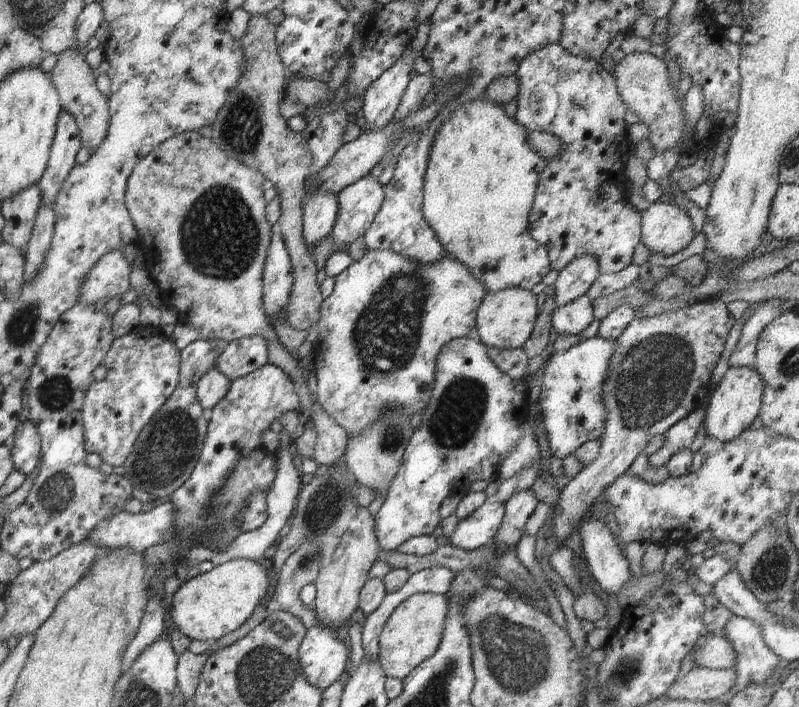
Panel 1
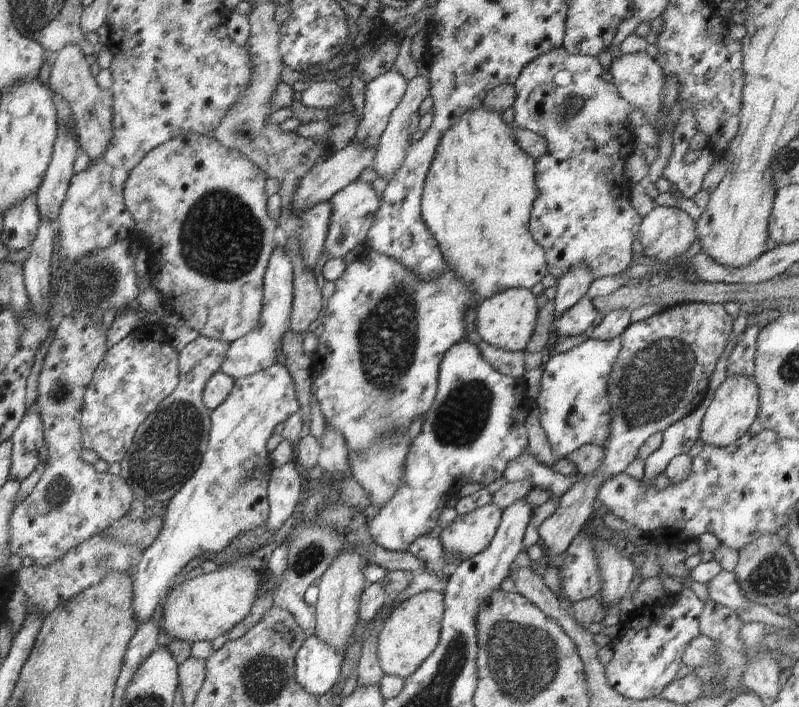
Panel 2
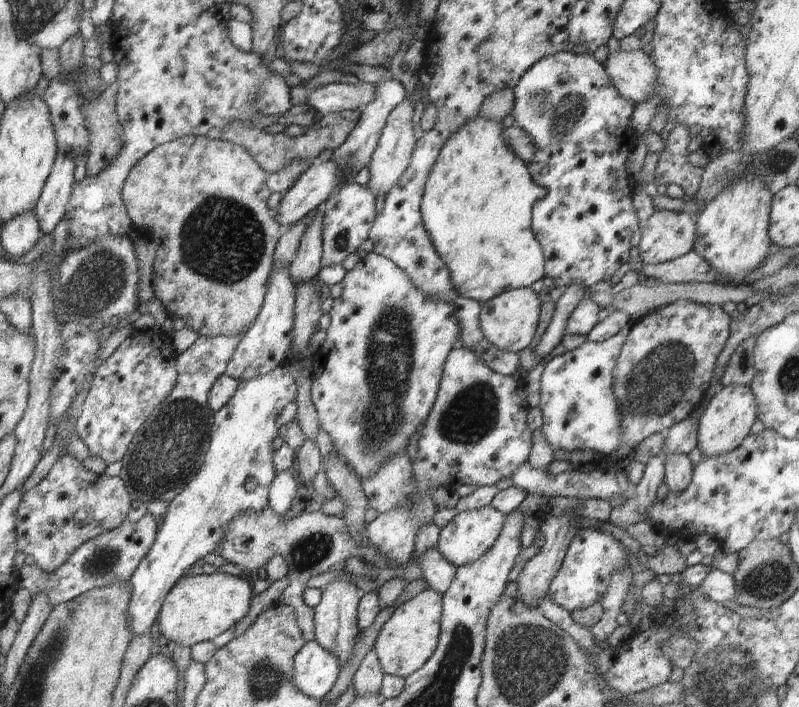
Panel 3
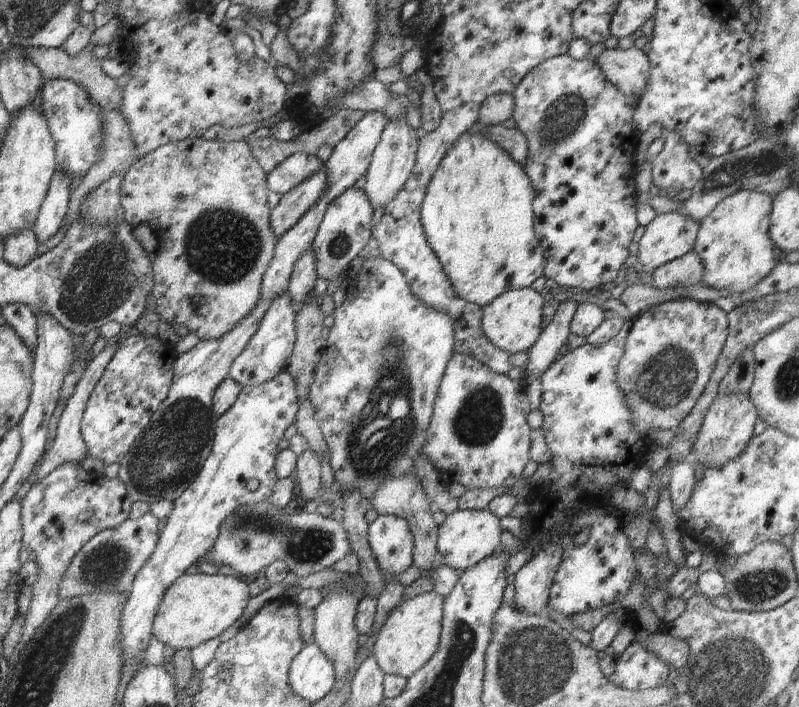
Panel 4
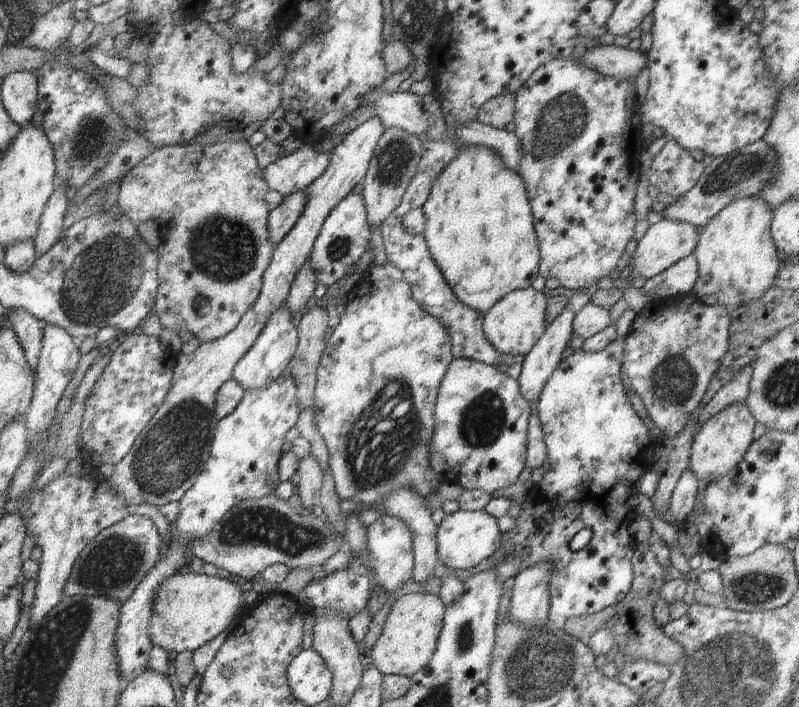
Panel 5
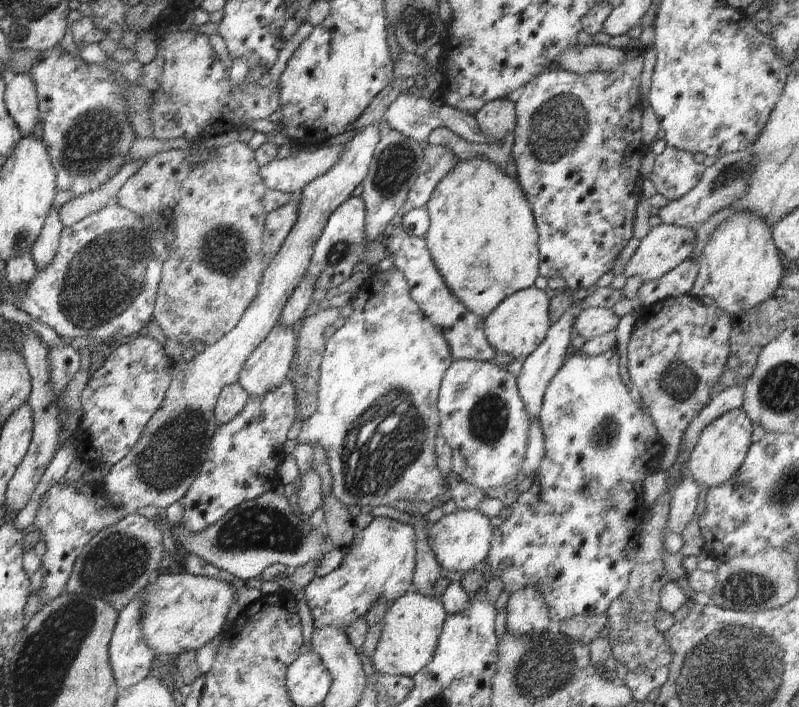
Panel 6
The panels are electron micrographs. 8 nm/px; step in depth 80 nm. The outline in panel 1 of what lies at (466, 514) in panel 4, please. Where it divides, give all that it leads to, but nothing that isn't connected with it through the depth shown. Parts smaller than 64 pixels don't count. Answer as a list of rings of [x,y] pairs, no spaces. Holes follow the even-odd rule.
[[[487,500],[467,519],[459,520],[456,530],[447,537],[448,544],[465,551],[490,545],[505,515],[505,504]]]

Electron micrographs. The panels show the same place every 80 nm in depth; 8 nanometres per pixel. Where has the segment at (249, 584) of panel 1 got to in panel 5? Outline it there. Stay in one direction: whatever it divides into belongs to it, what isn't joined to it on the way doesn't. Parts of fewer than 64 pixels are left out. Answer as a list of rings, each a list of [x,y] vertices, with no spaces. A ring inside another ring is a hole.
[[[174,573],[156,590],[153,615],[149,622],[149,639],[153,646],[168,652],[194,652],[204,643],[232,627],[234,616],[243,609],[244,598],[240,587],[228,579]]]

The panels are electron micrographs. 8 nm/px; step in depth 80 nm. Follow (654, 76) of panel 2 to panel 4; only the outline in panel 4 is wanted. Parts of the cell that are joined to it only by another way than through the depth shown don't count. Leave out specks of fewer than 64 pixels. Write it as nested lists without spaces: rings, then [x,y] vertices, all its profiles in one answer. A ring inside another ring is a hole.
[[[605,49],[593,61],[603,75],[624,94],[644,94],[650,72],[650,61],[641,49]]]

